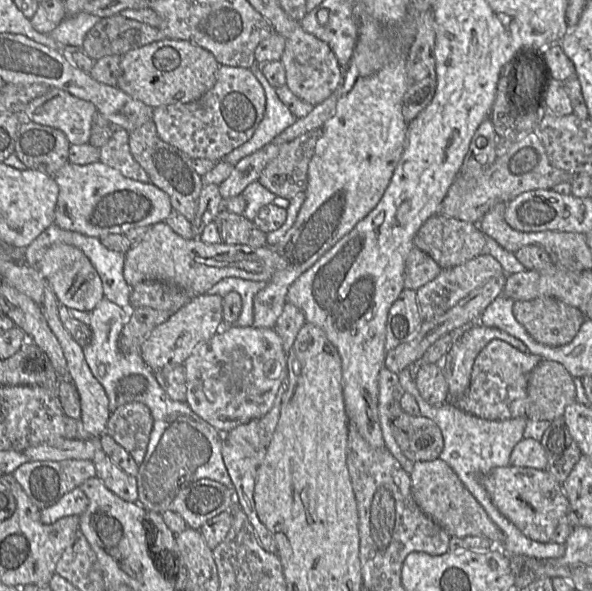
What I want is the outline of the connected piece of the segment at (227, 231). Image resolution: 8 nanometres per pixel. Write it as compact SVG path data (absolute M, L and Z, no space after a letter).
M222 209L214 219L221 236L221 242L228 245L243 244L252 247L267 246L267 233L260 230L253 221Z

